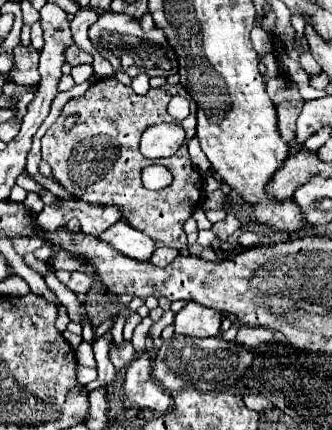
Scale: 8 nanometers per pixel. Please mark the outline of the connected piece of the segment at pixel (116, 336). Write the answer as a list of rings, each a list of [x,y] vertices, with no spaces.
[[[120,315],[116,317],[115,323],[111,329],[112,333],[112,345],[115,347],[121,347],[124,343],[123,328],[126,323],[126,319]]]

